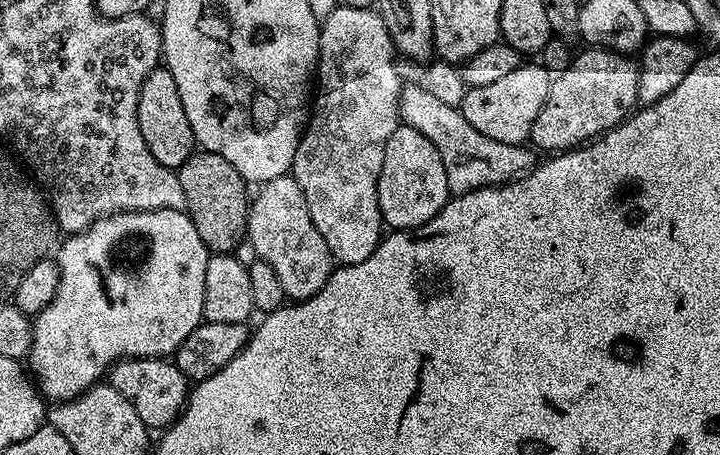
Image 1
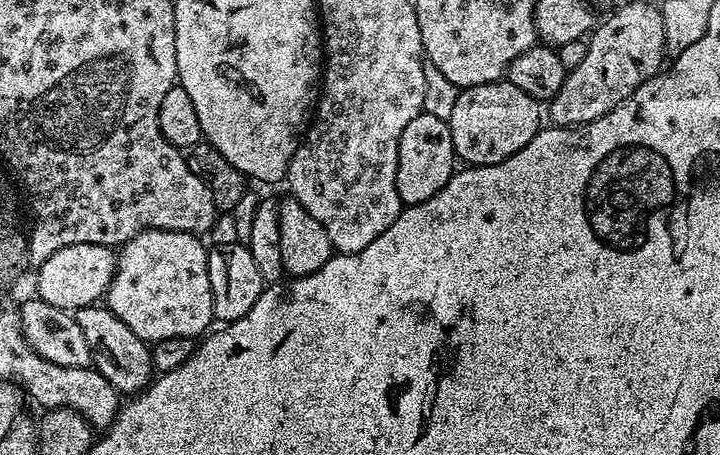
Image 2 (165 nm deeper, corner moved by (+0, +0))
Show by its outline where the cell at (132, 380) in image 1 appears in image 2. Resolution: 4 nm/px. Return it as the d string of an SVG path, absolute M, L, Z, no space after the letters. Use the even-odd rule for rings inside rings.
M107 306L77 308L75 313L78 326L82 326L82 334L86 334L86 343L92 355L91 367L110 382L121 394L143 392L154 379L152 367L152 349L122 318L118 318ZM128 392L128 393L127 393Z

